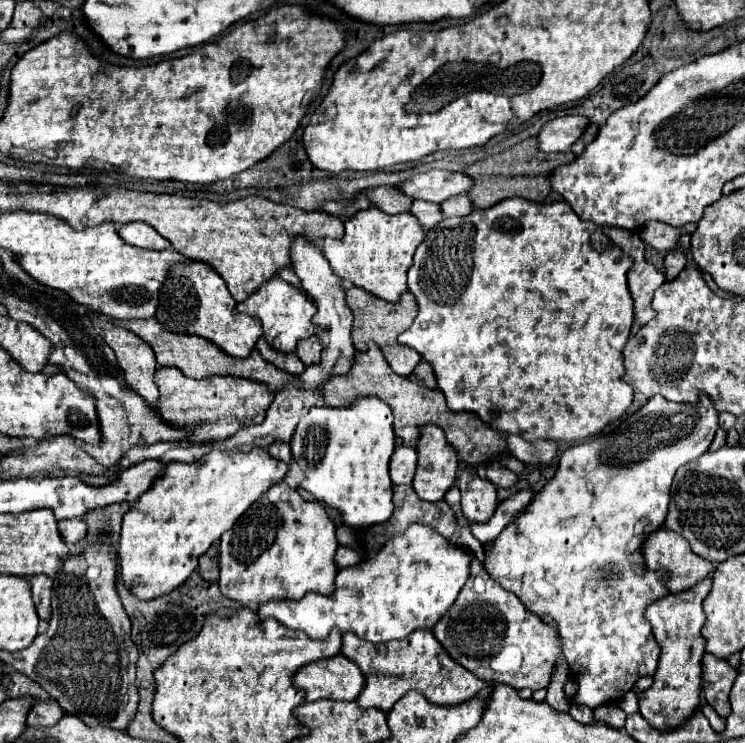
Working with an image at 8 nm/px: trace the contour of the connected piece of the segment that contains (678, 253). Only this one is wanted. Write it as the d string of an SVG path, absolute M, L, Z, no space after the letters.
M671 249L667 255L665 255L665 273L667 273L667 279L673 279L675 275L679 275L679 271L685 267L685 253L681 249Z

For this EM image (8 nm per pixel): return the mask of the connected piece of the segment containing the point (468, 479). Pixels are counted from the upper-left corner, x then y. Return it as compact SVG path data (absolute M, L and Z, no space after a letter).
M471 471L459 475L461 511L471 523L487 523L497 509L497 489L491 481L481 479Z

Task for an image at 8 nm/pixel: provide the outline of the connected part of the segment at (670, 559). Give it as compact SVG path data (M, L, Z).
M659 527L659 531L653 531L651 535L647 535L643 547L641 547L641 553L643 553L643 559L645 559L645 567L649 571L667 571L669 577L667 577L667 589L671 593L679 593L679 591L685 591L689 587L693 587L695 583L699 583L701 579L705 579L711 571L713 571L713 565L699 559L699 555L693 555L693 551L687 547L687 541L679 535L675 535L673 531L667 531L665 527Z

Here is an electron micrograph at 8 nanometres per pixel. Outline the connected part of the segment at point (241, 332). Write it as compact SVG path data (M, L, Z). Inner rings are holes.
M193 261L189 265L173 267L167 283L163 285L161 303L155 317L175 333L199 335L213 341L231 357L247 357L255 349L255 343L263 335L263 329L259 319L239 315L235 313L235 307L237 303L235 299L231 299L231 293L227 291L221 275L215 269L207 267L207 263Z

